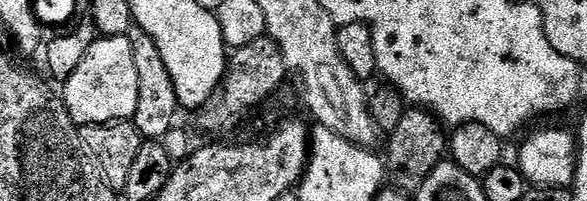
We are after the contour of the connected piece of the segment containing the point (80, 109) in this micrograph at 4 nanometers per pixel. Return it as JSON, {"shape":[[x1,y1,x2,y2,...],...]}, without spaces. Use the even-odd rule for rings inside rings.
{"shape":[[100,36,89,47,77,69,62,82,61,87,63,104,78,126,131,121,137,111,137,67,133,63,130,36]]}

